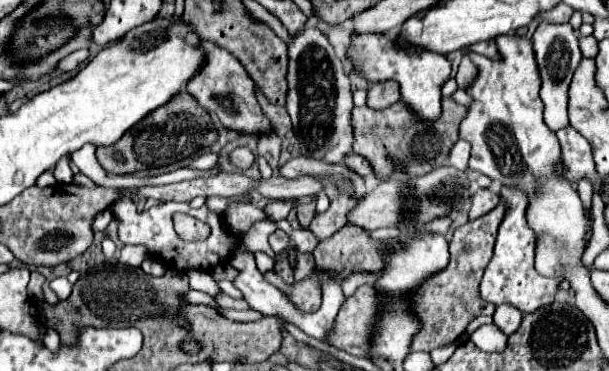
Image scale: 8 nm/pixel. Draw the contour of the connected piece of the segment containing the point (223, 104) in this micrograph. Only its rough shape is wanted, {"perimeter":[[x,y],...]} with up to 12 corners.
{"perimeter":[[204,41],[208,65],[186,91],[222,127],[256,137],[274,127],[232,53]]}

